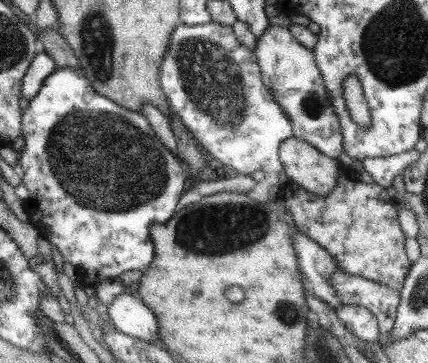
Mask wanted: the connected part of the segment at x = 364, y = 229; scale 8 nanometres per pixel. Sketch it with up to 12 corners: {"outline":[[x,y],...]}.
{"outline":[[342,165],[328,195],[286,199],[342,272],[403,289],[398,207]]}

